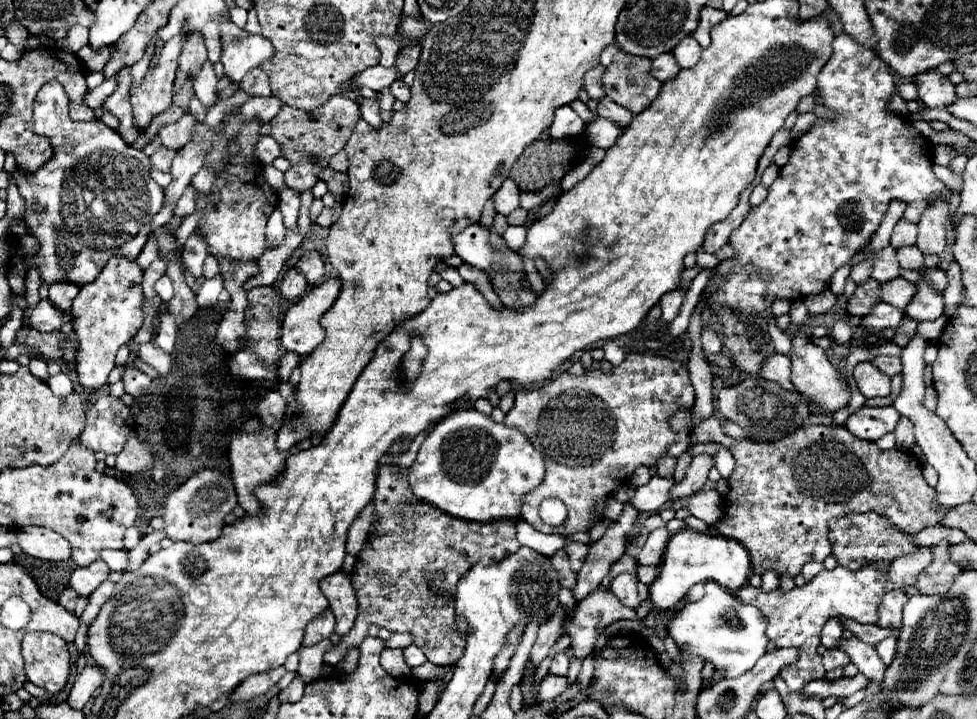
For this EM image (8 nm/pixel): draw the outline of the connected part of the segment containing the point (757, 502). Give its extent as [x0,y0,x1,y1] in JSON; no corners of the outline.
[712,425,948,579]

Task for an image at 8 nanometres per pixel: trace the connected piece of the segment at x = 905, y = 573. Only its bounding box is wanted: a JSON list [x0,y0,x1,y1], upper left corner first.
[736,547,932,691]

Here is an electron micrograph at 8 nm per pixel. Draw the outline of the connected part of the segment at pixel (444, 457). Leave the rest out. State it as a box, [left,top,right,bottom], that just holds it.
[410,409,544,523]

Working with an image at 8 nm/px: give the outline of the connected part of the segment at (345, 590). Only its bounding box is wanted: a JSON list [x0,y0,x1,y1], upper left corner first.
[320,571,358,635]

